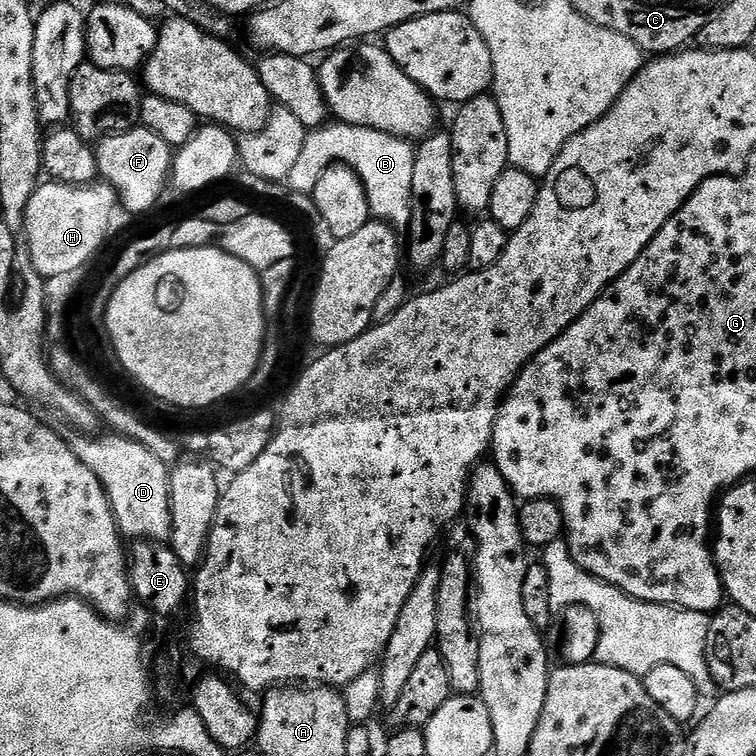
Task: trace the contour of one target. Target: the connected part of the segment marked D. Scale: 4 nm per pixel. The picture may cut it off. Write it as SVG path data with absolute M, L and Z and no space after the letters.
M76 434L73 435L74 438L71 437L70 443L74 454L83 464L90 466L90 470L94 470L94 474L102 482L121 537L132 542L167 541L172 529L169 508L169 465L162 458L158 458L158 454L154 454L129 436L104 435Z

